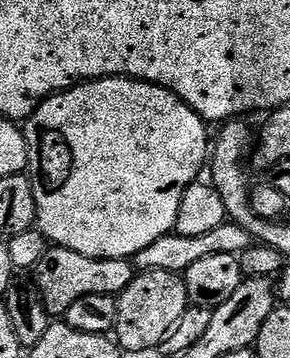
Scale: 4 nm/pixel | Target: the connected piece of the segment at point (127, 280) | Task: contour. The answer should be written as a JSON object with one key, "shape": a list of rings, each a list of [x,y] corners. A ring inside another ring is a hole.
{"shape":[[[50,246],[41,260],[31,268],[32,286],[45,303],[50,316],[64,317],[67,309],[79,301],[79,297],[92,295],[118,296],[131,285],[135,267],[127,259],[92,259],[83,253],[75,253],[66,247]]]}

